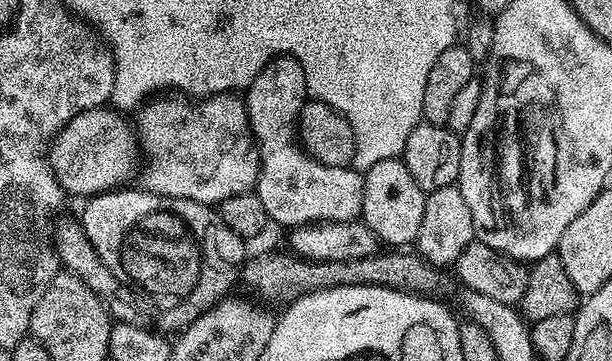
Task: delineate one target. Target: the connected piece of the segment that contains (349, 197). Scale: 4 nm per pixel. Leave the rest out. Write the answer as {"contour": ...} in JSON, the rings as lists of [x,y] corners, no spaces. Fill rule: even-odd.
{"contour":[[[281,55],[272,58],[253,78],[253,82],[245,89],[247,105],[247,122],[251,125],[251,133],[259,150],[259,182],[257,195],[261,206],[267,212],[271,222],[284,224],[287,230],[320,222],[352,221],[363,211],[363,176],[354,172],[354,167],[334,168],[317,162],[307,155],[302,147],[297,146],[297,121],[299,111],[309,99],[305,70],[301,70],[301,62],[295,56]]]}

